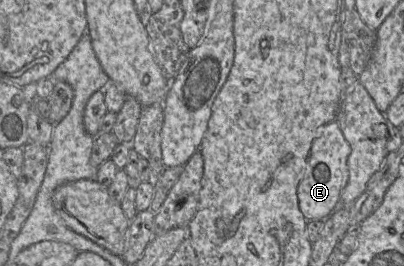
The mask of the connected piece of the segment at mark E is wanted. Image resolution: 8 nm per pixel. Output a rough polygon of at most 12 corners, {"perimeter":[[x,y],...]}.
{"perimeter":[[336,121],[314,138],[297,188],[307,221],[340,205],[351,147]]}

